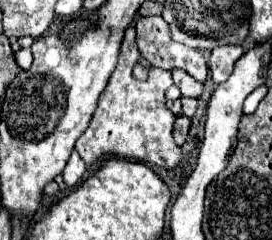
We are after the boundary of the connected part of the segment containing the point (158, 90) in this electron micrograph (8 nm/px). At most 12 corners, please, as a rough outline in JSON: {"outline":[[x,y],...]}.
{"outline":[[126,30],[116,70],[74,146],[174,168],[182,150],[164,106],[170,72],[132,76],[140,50]]}

